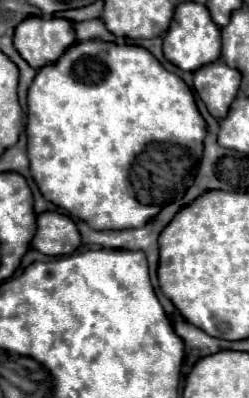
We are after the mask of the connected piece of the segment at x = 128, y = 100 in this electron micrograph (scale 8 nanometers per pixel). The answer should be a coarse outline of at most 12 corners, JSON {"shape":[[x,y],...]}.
{"shape":[[143,46],[27,92],[31,174],[95,230],[183,198],[207,124]]}

